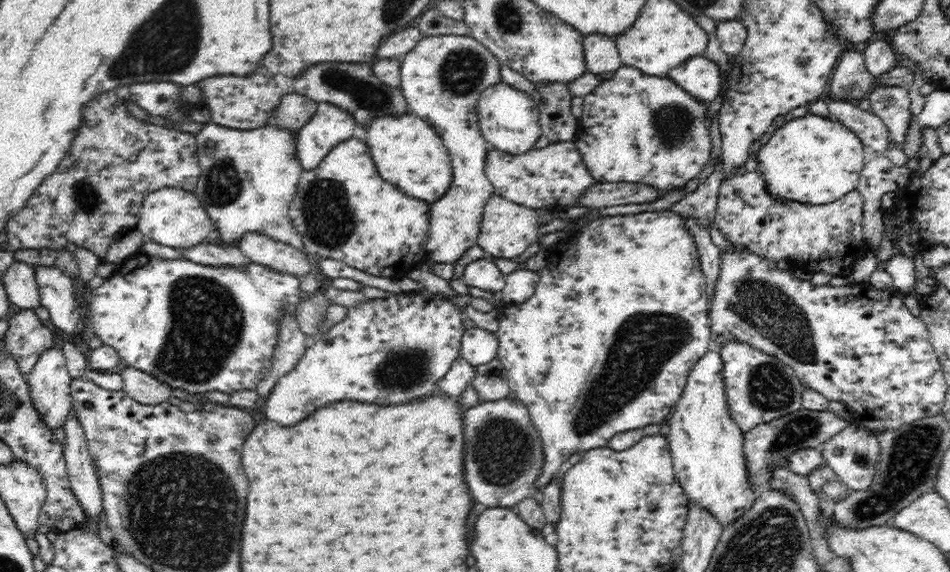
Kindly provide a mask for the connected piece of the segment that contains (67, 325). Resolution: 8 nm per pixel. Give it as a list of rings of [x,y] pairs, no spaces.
[[[35,266],[42,307],[50,311],[50,324],[58,330],[74,334],[80,322],[80,308],[74,298],[72,278],[58,267]]]

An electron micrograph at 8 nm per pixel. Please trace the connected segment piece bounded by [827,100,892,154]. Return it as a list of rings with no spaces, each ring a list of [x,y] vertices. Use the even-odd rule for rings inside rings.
[[[832,100],[828,105],[829,116],[843,122],[850,130],[857,133],[858,138],[874,152],[887,154],[891,146],[891,138],[883,120],[874,113],[864,111],[856,102]]]

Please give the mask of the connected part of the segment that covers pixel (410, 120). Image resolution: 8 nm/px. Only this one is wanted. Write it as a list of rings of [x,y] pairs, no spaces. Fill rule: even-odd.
[[[382,116],[370,118],[366,126],[360,135],[372,154],[372,161],[376,162],[378,174],[384,180],[396,184],[408,196],[426,202],[434,202],[446,194],[453,180],[451,157],[443,140],[436,136],[436,132],[424,120],[416,116],[400,116],[390,122],[390,116]]]

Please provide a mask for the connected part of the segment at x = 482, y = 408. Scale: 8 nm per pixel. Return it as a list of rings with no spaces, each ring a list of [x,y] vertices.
[[[518,399],[481,401],[463,410],[464,474],[476,502],[513,507],[531,496],[544,464],[542,438],[525,404]]]

